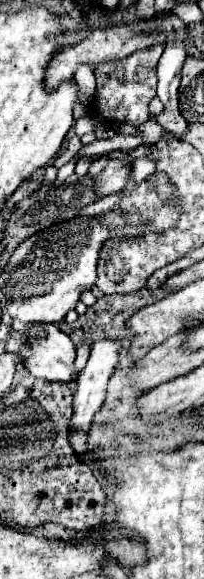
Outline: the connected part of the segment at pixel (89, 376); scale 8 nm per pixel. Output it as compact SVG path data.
M96 340L90 348L90 358L84 370L78 376L78 388L74 396L74 416L70 422L72 428L82 428L88 432L94 414L100 410L108 380L112 378L118 364L118 340L102 342Z

